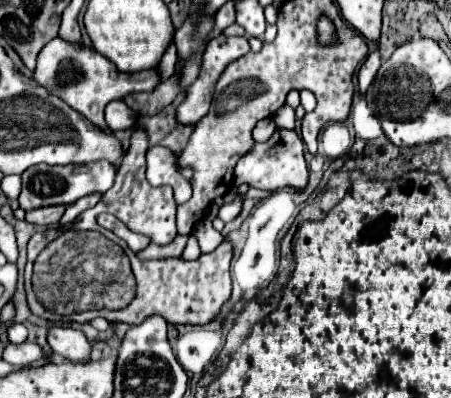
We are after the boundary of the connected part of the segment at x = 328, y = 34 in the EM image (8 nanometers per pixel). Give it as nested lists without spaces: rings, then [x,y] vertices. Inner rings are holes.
[[[320,16],[320,18],[318,18],[316,30],[318,30],[318,42],[320,42],[322,46],[336,46],[336,44],[338,44],[336,26],[334,26],[334,22],[332,22],[328,16]]]

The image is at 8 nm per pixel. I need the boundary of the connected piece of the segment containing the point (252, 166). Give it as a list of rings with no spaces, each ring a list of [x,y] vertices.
[[[276,128],[266,142],[256,142],[248,154],[244,154],[234,168],[234,184],[248,182],[252,188],[274,192],[278,188],[296,188],[304,192],[308,186],[308,166],[304,160],[304,142],[296,130]]]

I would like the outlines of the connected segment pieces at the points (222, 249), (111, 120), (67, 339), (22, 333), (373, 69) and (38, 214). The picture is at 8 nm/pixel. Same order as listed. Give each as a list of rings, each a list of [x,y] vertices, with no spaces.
[[[224,240],[214,252],[200,254],[196,260],[186,261],[182,258],[158,258],[158,260],[140,260],[136,252],[126,248],[126,254],[132,262],[132,272],[136,276],[136,298],[130,302],[126,310],[104,312],[102,316],[110,322],[124,324],[140,324],[150,314],[164,316],[170,324],[192,324],[204,326],[210,324],[216,316],[222,314],[224,304],[232,296],[230,286],[230,260],[232,260],[232,244]]]
[[[114,100],[106,106],[106,126],[110,126],[112,132],[120,132],[120,130],[128,130],[136,124],[136,114],[122,102],[122,100]]]
[[[54,326],[48,330],[48,344],[50,344],[52,352],[56,352],[72,362],[80,362],[80,364],[90,362],[92,344],[86,340],[86,336],[80,330]]]
[[[12,324],[12,326],[8,328],[8,338],[10,338],[12,344],[22,344],[22,342],[26,342],[26,338],[28,338],[26,326],[24,326],[24,324]]]
[[[378,52],[368,54],[368,58],[364,60],[364,64],[358,70],[358,88],[360,88],[362,96],[366,96],[366,90],[370,88],[372,80],[376,78],[378,68],[380,68],[380,54]]]
[[[46,206],[46,208],[34,208],[30,212],[26,212],[26,220],[32,224],[42,224],[42,226],[52,226],[58,224],[58,220],[62,218],[66,206]]]

